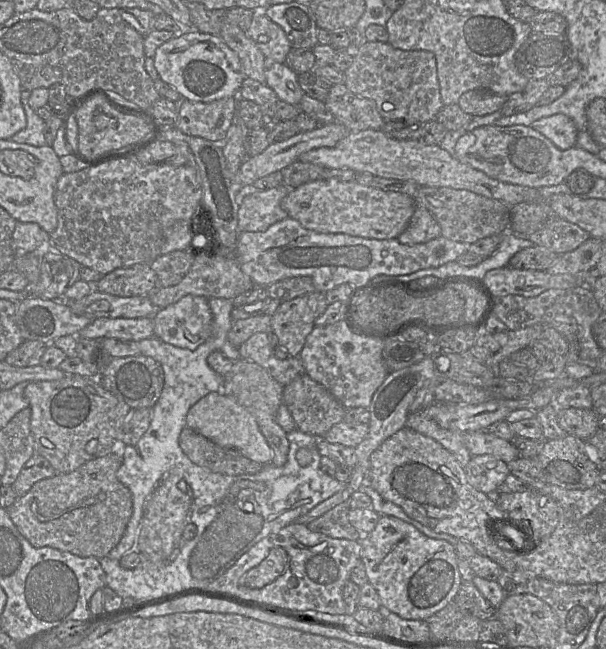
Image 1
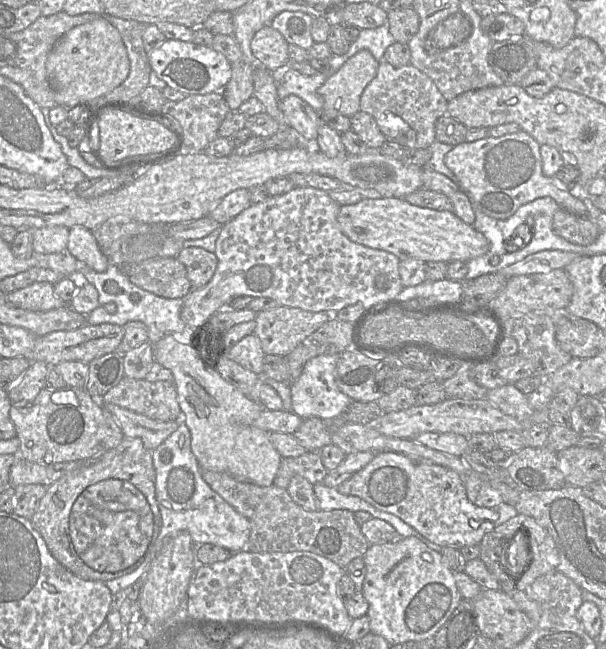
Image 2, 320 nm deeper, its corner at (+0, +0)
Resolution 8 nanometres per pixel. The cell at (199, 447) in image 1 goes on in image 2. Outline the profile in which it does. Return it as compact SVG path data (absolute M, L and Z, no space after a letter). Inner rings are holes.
M205 469L201 474L213 491L249 521L250 535L244 550L255 553L308 551L345 569L353 559L363 557L371 545L351 511L307 511L292 500L286 489L274 485L261 487Z

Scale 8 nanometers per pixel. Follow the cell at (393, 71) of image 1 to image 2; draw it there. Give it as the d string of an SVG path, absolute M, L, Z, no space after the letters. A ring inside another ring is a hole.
M385 60L379 62L377 75L366 86L360 99L360 111L373 116L386 139L397 138L403 145L403 136L408 135L406 146L417 150L430 147L435 141L435 122L447 114L448 101L443 97L433 80L411 64L394 67Z

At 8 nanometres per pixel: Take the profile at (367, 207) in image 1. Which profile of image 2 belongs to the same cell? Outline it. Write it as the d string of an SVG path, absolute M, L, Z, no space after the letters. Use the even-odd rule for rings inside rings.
M404 198L364 199L340 206L337 221L342 233L351 241L390 252L400 261L415 258L424 262L468 262L486 254L490 247L483 233L453 212L415 206Z

